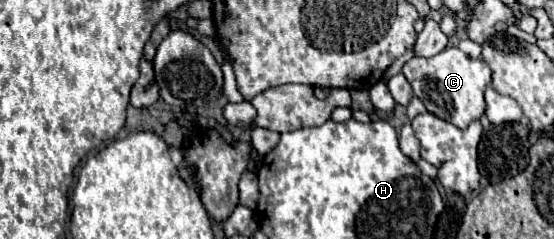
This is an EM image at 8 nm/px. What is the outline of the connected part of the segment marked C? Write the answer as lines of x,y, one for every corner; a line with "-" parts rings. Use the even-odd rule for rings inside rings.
456,46
442,50
432,58
414,56
402,66
402,74
428,112
450,120
458,128
466,128
472,120
484,114
484,88
490,84
490,68
484,60
474,60

